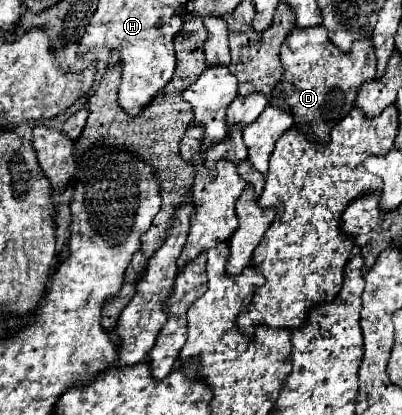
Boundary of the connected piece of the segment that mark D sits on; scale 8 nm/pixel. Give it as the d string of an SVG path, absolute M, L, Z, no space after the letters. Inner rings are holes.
M294 26L280 48L280 58L284 74L276 90L272 90L270 102L290 110L296 126L300 126L312 142L328 142L330 128L354 108L360 84L376 78L376 52L372 40L368 36L358 38L354 40L350 52L340 52L328 40L324 26Z

